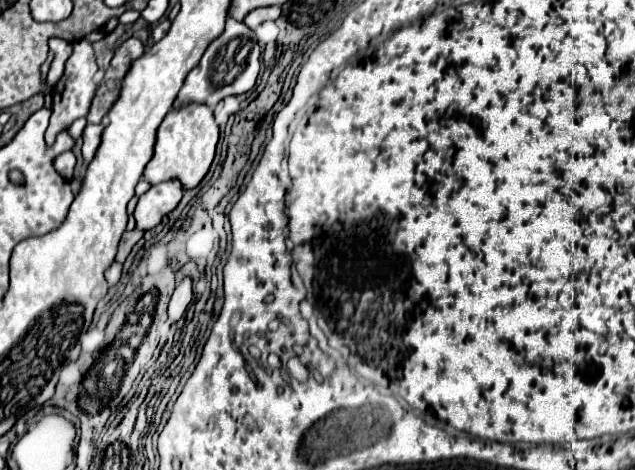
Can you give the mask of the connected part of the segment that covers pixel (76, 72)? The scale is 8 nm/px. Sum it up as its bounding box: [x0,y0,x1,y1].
[46,39,98,145]

